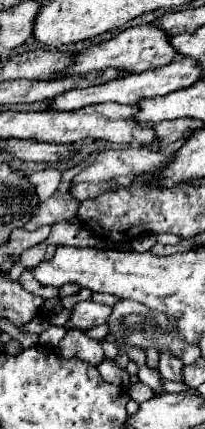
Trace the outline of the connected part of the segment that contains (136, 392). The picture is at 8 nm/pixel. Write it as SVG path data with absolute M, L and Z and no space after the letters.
M142 382L132 384L127 389L127 393L129 393L131 399L135 400L139 404L148 401L154 396L152 389Z

